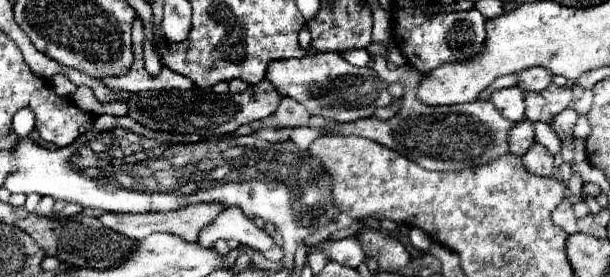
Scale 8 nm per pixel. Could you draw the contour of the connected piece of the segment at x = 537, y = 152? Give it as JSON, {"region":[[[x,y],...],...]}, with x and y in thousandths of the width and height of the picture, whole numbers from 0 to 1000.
{"region":[[[875,513],[866,534],[866,549],[856,563],[856,578],[859,578],[859,599],[866,614],[872,614],[875,628],[885,628],[885,635],[905,635],[908,628],[908,563],[885,513]]]}

